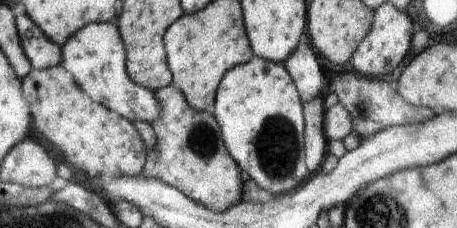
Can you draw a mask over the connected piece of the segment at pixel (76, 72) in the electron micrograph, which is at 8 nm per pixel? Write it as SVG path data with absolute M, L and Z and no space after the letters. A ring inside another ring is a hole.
M89 23L64 43L61 52L62 67L66 67L66 71L72 73L82 91L99 104L107 106L133 124L136 121L152 124L162 115L162 105L156 99L155 91L134 83L127 74L127 53L116 24Z

